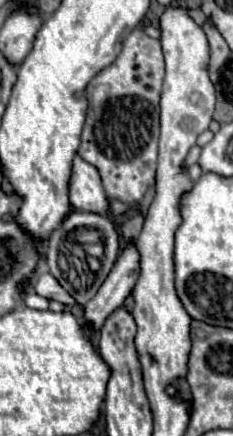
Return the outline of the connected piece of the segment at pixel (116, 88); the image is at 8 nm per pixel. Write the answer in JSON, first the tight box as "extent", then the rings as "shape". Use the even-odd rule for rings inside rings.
{"extent":[78,28,164,210],"shape":[[[136,28],[128,34],[118,58],[100,70],[86,88],[88,112],[78,154],[98,170],[108,198],[120,200],[132,210],[138,208],[146,190],[154,184],[162,80],[164,56],[160,40]]]}

